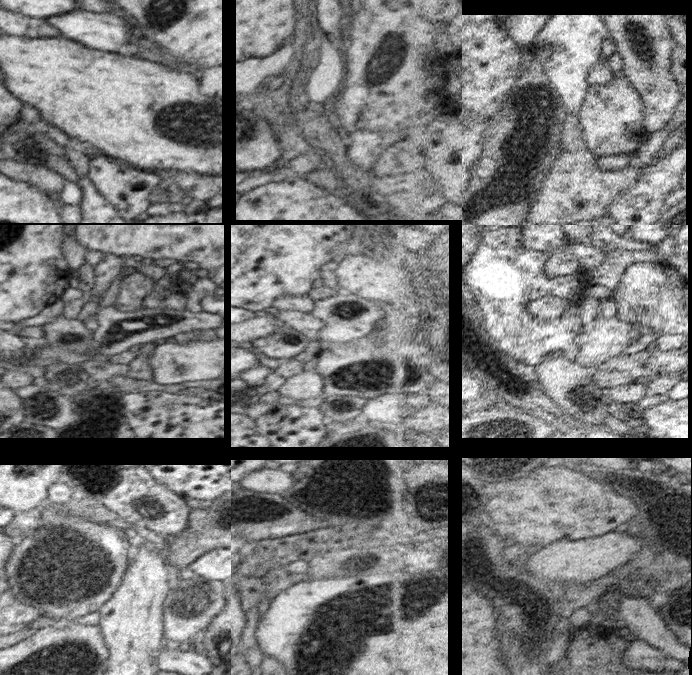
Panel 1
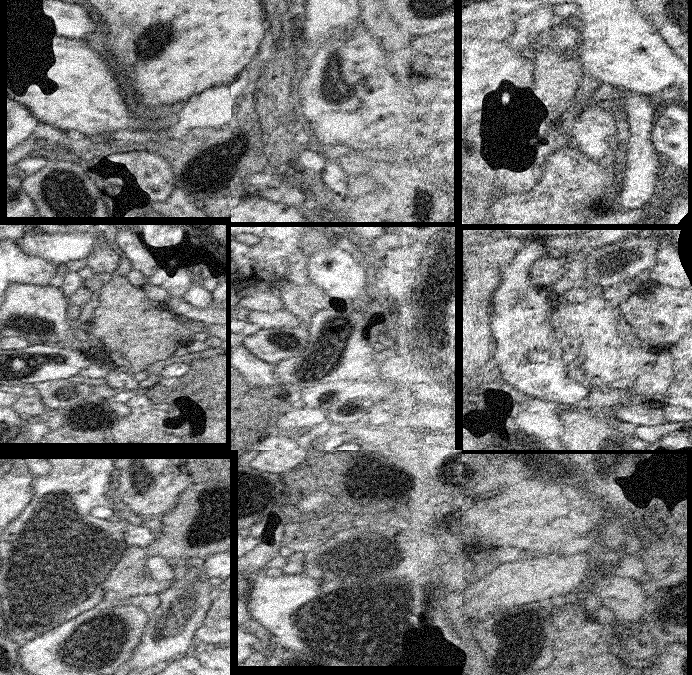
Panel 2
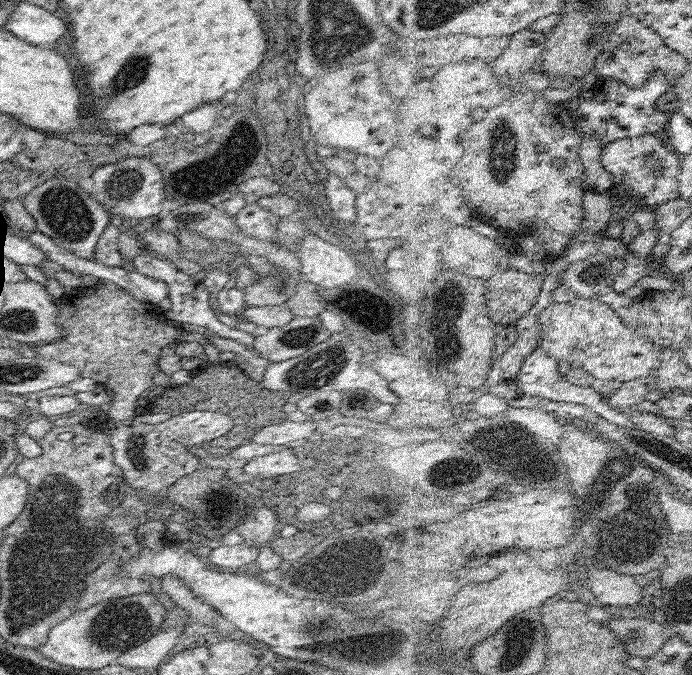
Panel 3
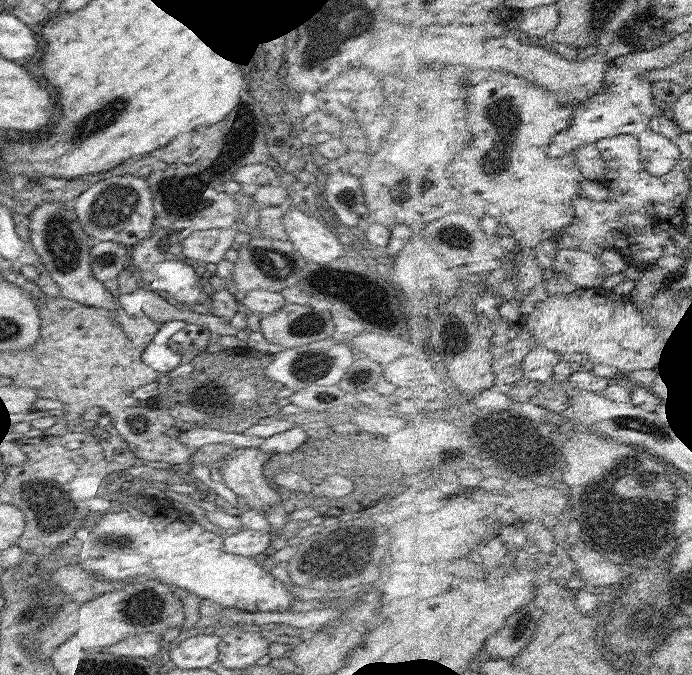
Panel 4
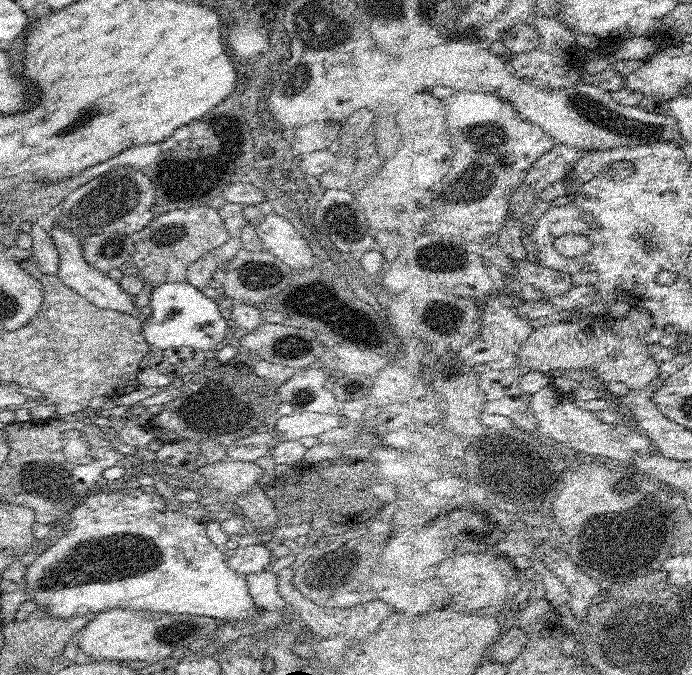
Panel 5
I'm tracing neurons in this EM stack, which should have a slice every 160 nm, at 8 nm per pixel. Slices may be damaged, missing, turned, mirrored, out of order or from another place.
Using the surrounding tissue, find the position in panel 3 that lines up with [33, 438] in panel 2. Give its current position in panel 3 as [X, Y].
[38, 445]

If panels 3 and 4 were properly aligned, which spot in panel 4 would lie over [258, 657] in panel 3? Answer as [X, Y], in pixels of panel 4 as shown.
[263, 641]

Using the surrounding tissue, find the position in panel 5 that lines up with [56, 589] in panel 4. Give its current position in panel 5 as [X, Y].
[61, 573]

